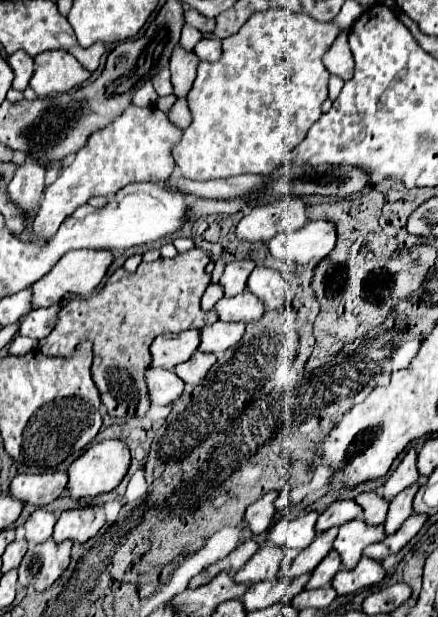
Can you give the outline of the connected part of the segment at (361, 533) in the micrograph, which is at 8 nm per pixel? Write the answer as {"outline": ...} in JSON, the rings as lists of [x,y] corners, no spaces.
{"outline":[[[354,518],[340,526],[340,534],[334,542],[334,550],[342,556],[344,568],[354,568],[356,562],[362,558],[362,550],[378,540],[386,538],[384,524],[370,526],[366,520]]]}

